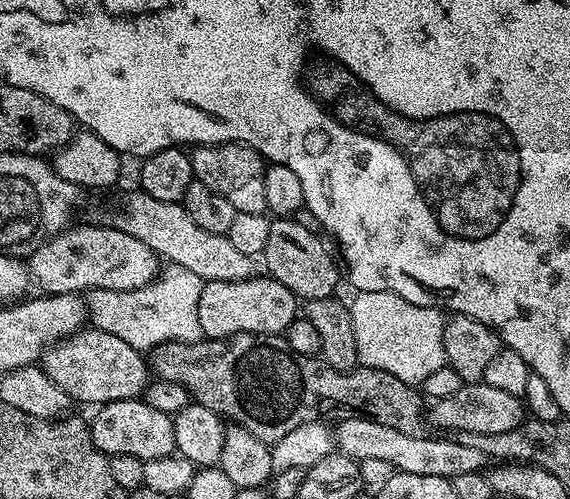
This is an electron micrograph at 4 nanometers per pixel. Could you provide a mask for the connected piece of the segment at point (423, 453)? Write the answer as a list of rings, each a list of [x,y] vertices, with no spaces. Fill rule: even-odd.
[[[344,419],[337,422],[332,429],[334,435],[334,444],[346,456],[354,458],[360,462],[364,459],[384,459],[390,463],[395,471],[400,473],[411,473],[412,475],[436,475],[437,477],[455,477],[456,475],[464,475],[465,473],[477,473],[483,468],[482,464],[487,464],[488,458],[480,451],[476,451],[476,447],[468,447],[461,445],[458,440],[448,438],[446,435],[438,435],[442,437],[422,437],[423,435],[415,435],[405,433],[404,431],[396,431],[392,427],[384,427],[384,423],[376,423],[372,419]]]

